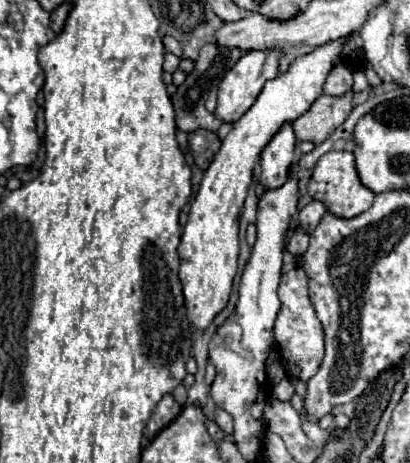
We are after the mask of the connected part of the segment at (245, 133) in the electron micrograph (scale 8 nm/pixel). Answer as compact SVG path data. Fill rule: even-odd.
M351 32L339 40L317 46L309 54L297 56L283 74L267 80L255 104L241 116L241 120L233 124L233 130L223 138L219 152L213 156L209 168L205 170L179 244L179 278L183 282L187 318L193 330L205 330L213 322L215 314L219 314L229 300L231 282L237 272L241 212L261 150L269 144L269 140L279 132L283 124L297 120L311 108L311 104L323 92L327 74L331 72L331 68L335 68L335 64L339 64L343 46L355 34L357 32Z

